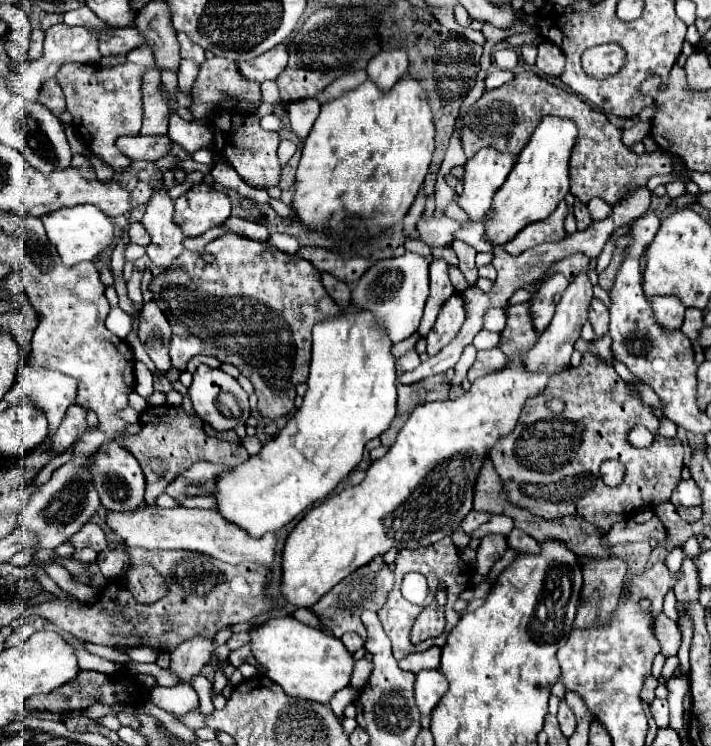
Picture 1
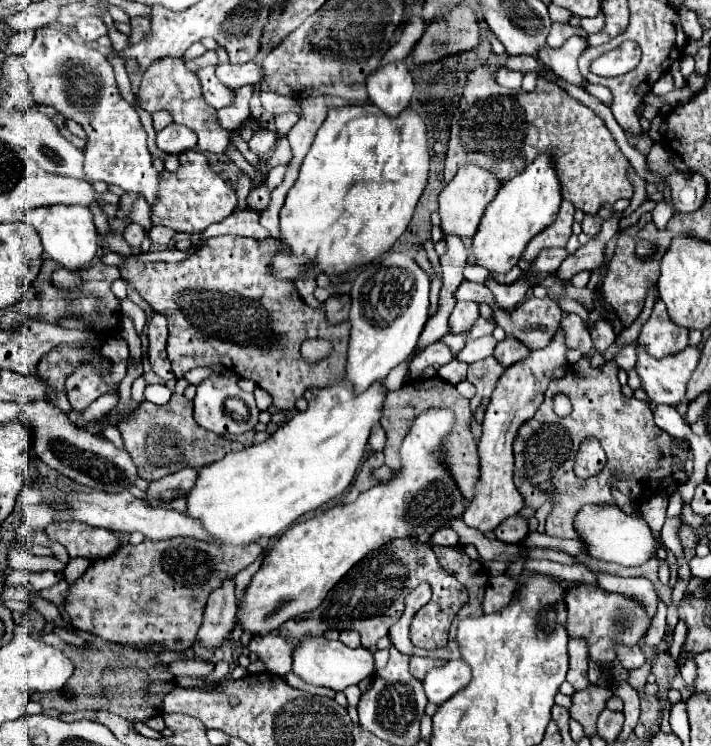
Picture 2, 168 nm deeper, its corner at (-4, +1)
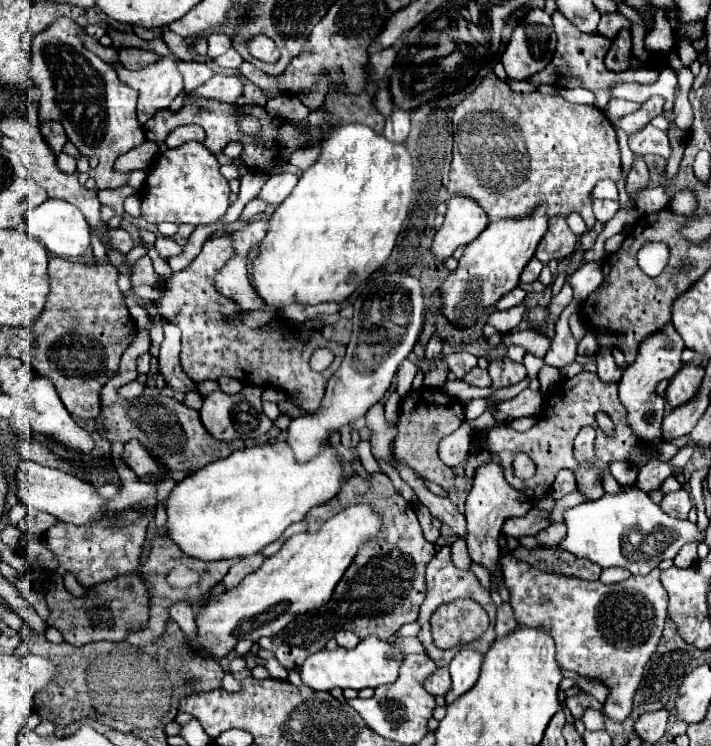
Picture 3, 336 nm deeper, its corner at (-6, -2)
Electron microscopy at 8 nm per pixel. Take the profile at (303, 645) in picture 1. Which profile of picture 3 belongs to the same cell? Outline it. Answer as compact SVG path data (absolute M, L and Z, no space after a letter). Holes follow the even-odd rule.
M367 637L363 639L355 649L343 649L337 647L333 651L321 649L305 659L301 665L301 679L305 685L317 691L331 691L333 687L341 689L365 689L365 687L379 687L379 685L389 685L395 681L399 673L399 665L403 661L403 655L393 649L391 643L379 641L377 637Z

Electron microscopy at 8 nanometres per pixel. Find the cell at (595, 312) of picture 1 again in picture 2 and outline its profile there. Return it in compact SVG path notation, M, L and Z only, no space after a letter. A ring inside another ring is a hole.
M599 320L591 330L591 338L593 338L593 348L599 354L603 354L615 342L615 334L613 334L611 324L607 324L605 320Z

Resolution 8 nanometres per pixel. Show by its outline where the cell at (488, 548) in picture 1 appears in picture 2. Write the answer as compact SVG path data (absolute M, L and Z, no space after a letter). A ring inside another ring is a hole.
M511 516L507 518L505 522L501 522L501 526L497 526L495 530L497 538L501 542L511 542L511 544L519 544L527 538L529 534L529 524L527 524L527 518L523 516Z

